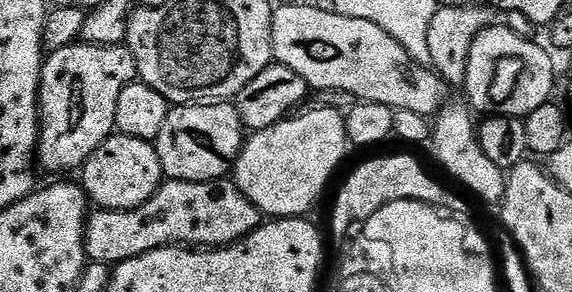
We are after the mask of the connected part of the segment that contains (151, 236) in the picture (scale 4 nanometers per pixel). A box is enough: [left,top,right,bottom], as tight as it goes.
[84,179,262,266]

